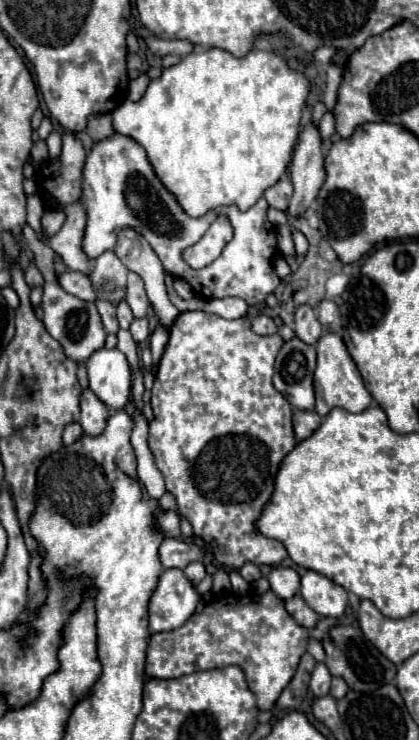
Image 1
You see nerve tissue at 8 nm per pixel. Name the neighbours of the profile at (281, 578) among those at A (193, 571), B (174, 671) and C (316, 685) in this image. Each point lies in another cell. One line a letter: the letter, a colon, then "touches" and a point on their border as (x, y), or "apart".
A: apart
B: touches (277, 595)
C: apart

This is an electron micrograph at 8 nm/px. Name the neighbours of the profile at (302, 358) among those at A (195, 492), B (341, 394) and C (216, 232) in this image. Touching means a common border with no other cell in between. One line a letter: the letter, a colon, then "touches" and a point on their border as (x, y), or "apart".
A: touches (272, 379)
B: touches (312, 377)
C: apart

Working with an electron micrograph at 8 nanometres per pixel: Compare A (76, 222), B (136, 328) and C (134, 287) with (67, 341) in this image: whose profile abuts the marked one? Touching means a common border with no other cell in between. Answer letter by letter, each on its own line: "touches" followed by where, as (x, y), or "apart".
A: touches (49, 247)
B: apart
C: apart

